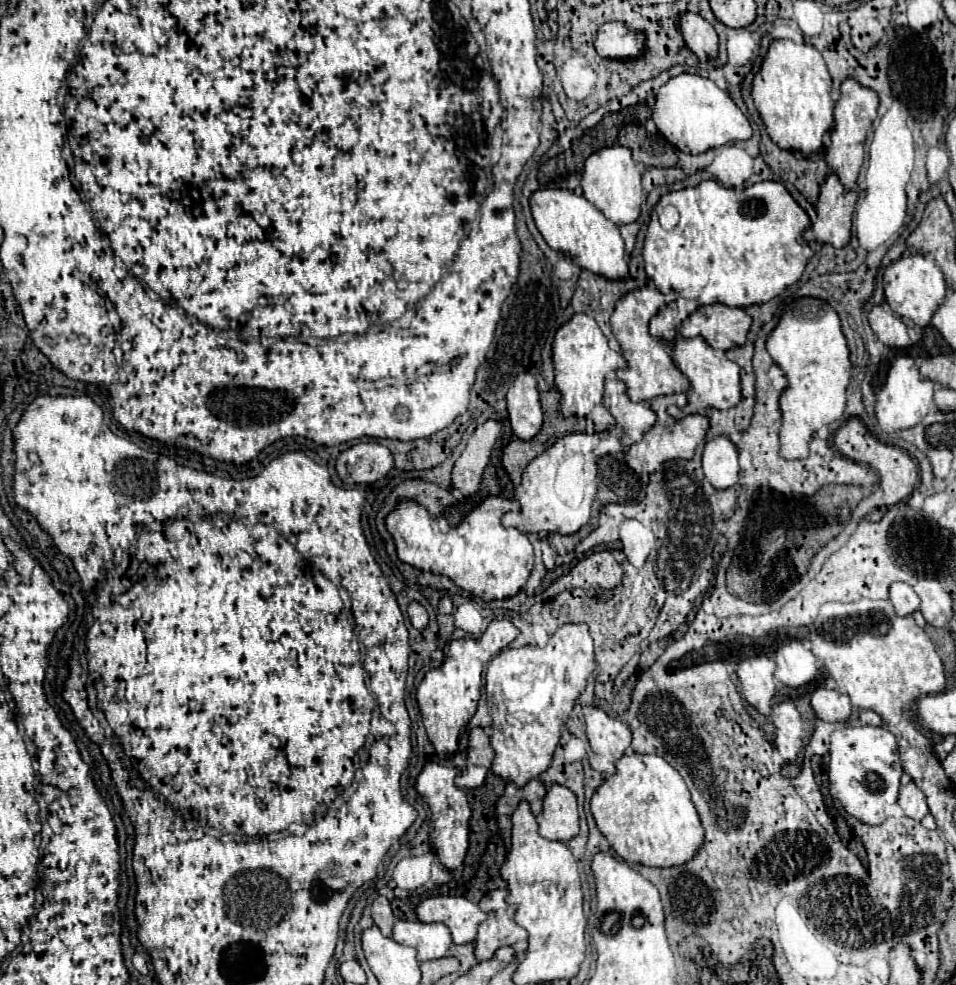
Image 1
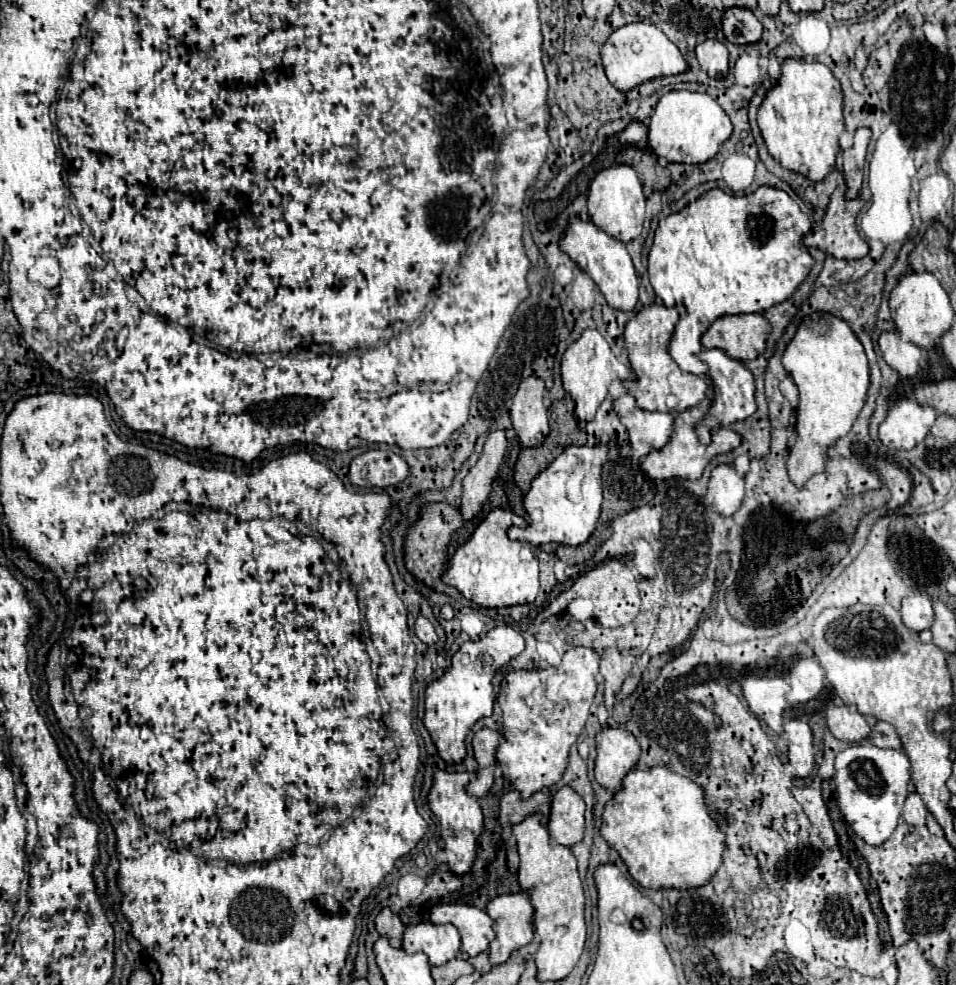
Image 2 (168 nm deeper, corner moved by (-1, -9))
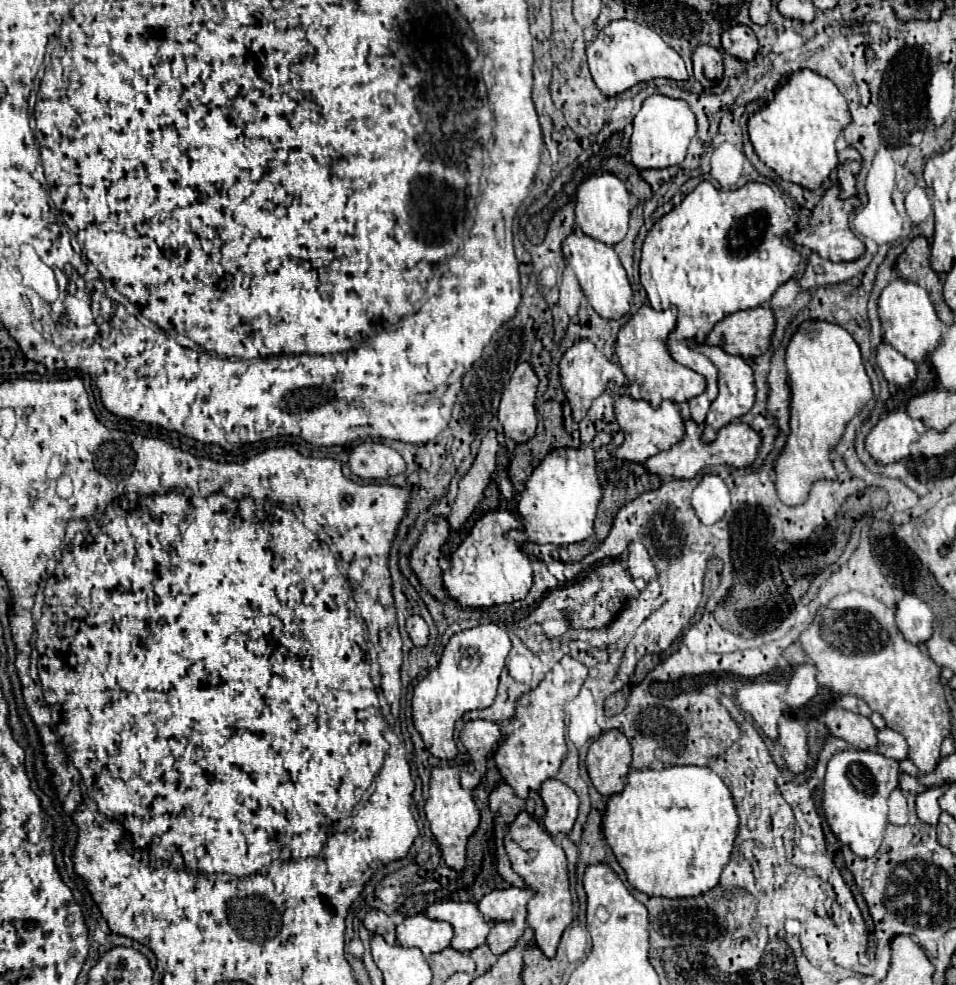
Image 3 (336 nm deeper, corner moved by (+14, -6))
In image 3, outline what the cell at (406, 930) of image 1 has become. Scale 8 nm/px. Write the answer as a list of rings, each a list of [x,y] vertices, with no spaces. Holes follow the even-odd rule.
[[[424,913],[406,917],[396,927],[396,937],[402,947],[418,947],[426,957],[442,951],[450,945],[454,931],[452,925],[440,923],[436,919],[426,917]]]

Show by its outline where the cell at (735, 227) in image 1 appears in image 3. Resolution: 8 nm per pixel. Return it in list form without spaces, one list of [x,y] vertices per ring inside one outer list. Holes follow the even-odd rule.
[[[702,181],[686,199],[666,213],[650,229],[640,261],[640,281],[646,289],[650,306],[656,311],[668,309],[672,304],[678,309],[678,325],[668,337],[670,355],[688,369],[694,369],[706,377],[706,399],[690,399],[690,415],[702,425],[712,401],[718,397],[718,369],[702,353],[690,347],[690,341],[696,345],[705,343],[712,327],[722,321],[726,315],[732,315],[742,309],[760,307],[770,301],[774,291],[796,275],[800,265],[800,253],[794,247],[788,247],[782,237],[796,225],[796,213],[784,203],[782,195],[772,191],[764,183],[746,183],[736,191],[720,191],[712,183]]]

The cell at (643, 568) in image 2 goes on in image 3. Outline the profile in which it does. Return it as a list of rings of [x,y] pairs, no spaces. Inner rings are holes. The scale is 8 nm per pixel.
[[[630,543],[628,545],[628,571],[632,577],[642,577],[644,581],[650,581],[656,577],[656,567],[642,543]]]

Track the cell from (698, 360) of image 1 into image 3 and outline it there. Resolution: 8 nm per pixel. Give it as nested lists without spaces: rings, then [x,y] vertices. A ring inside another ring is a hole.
[[[700,345],[696,347],[696,351],[704,351],[704,355],[708,355],[708,359],[712,359],[712,363],[716,363],[718,371],[720,371],[720,393],[716,397],[716,401],[712,403],[708,417],[706,417],[706,427],[712,427],[714,431],[720,431],[724,425],[732,423],[734,419],[740,419],[742,415],[746,415],[756,399],[756,385],[754,385],[754,371],[752,367],[746,363],[744,357],[740,355],[730,355],[726,353],[722,347],[714,347],[714,345]]]

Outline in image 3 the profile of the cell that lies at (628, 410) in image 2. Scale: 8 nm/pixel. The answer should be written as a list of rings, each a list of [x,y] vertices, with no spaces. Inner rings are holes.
[[[622,395],[622,397],[616,397],[614,413],[616,413],[616,419],[620,423],[621,430],[624,431],[624,437],[626,437],[624,443],[612,452],[612,455],[618,459],[644,463],[652,455],[658,455],[660,451],[674,447],[684,437],[684,417],[680,413],[678,403],[674,403],[674,401],[662,401],[660,407],[654,409],[644,399],[636,401],[628,395]]]

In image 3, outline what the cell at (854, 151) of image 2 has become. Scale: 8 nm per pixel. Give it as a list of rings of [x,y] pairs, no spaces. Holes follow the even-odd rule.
[[[846,147],[844,151],[838,153],[840,165],[838,165],[838,179],[840,179],[840,197],[850,199],[856,193],[856,175],[860,173],[862,167],[862,157],[856,149]]]

